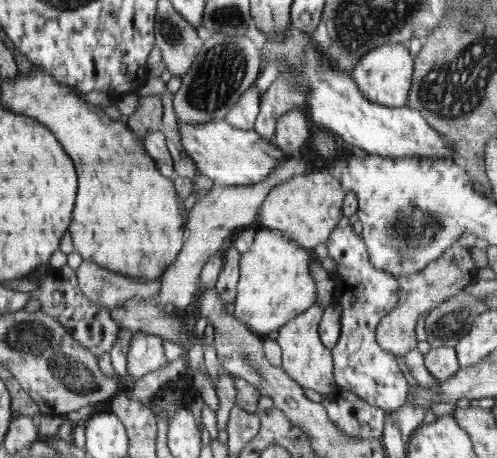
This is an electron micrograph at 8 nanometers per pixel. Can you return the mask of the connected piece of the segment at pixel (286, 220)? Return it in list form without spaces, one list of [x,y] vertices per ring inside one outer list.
[[[328,173],[294,176],[269,191],[260,207],[261,226],[279,230],[299,246],[314,250],[320,244],[327,243],[330,233],[342,219],[345,196],[342,184]]]

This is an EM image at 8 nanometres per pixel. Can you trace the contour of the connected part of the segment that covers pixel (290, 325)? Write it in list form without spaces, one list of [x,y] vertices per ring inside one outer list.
[[[317,308],[306,310],[288,320],[278,330],[278,345],[282,351],[281,367],[300,384],[302,389],[313,390],[324,396],[332,393],[338,387],[334,380],[334,365],[331,350],[322,344],[318,329],[322,311]]]

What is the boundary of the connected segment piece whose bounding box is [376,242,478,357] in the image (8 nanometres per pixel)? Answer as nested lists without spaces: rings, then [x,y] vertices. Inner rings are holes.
[[[457,242],[433,262],[430,262],[422,271],[410,275],[397,275],[400,284],[400,299],[390,309],[390,313],[384,315],[378,321],[376,327],[376,340],[382,349],[391,352],[395,356],[405,356],[410,350],[417,348],[418,338],[416,337],[416,326],[424,312],[435,310],[444,301],[452,299],[465,286],[477,279],[478,271],[474,268],[471,255],[461,250]]]

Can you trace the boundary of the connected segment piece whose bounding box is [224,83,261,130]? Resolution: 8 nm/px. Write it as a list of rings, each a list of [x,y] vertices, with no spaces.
[[[254,83],[226,114],[225,122],[241,130],[252,130],[260,113],[260,101],[260,90]]]

